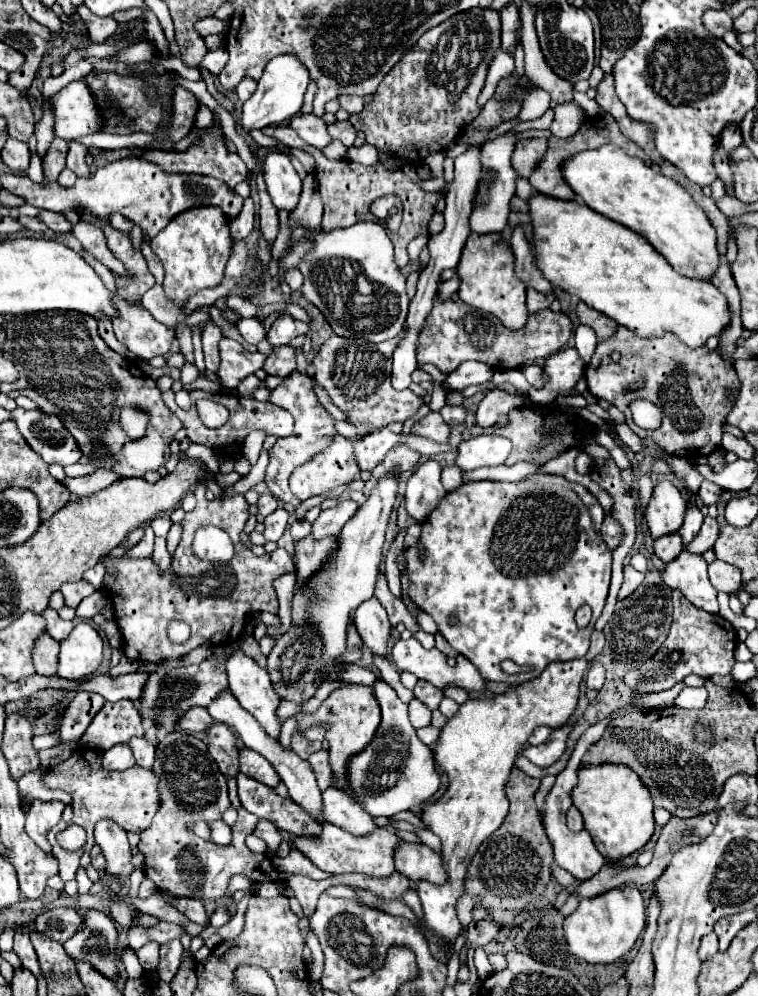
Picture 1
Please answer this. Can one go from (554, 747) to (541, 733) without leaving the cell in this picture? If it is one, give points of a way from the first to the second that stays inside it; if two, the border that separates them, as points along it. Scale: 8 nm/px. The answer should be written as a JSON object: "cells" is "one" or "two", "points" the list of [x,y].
{"cells":"two","points":[[527,744],[536,746],[545,743],[548,740],[548,737],[550,737],[550,735],[552,734],[553,730]]}

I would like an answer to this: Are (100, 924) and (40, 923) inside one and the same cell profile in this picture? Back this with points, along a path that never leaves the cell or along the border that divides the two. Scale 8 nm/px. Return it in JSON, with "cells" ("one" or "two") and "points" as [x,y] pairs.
{"cells":"two","points":[[63,944],[69,938],[72,938],[72,935],[75,935],[75,932],[82,926],[83,918],[77,912],[77,909]]}

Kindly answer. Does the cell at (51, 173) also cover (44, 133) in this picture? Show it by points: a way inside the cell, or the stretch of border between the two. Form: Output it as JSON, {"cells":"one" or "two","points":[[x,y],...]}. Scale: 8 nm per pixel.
{"cells":"two","points":[[42,158],[46,154],[46,151],[49,149],[49,146],[52,144],[52,141],[54,140],[55,136]]}

